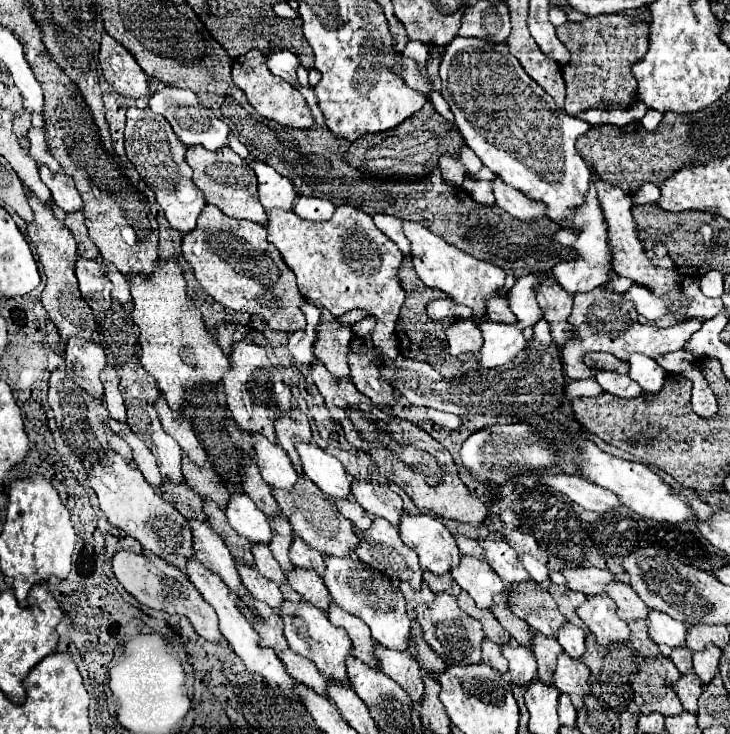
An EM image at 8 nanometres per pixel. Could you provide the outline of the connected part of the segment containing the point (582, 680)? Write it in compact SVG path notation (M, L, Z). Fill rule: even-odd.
M562 653L558 657L558 667L554 671L554 685L560 689L560 693L568 693L572 699L572 705L580 711L584 707L584 699L590 693L588 685L590 669L578 661Z

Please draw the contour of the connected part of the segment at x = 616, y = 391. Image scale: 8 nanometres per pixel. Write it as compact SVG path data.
M600 369L600 371L596 371L596 381L606 393L612 393L616 397L632 399L642 393L642 387L636 381L628 379L628 375L620 375L618 371Z

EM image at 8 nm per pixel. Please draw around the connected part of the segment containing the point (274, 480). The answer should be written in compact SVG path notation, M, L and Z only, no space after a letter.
M254 435L254 459L262 473L262 479L274 489L292 489L298 473L294 471L290 457L276 443L270 443L262 435Z

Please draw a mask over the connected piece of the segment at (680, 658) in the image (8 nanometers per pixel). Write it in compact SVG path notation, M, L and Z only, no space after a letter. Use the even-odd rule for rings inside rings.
M680 647L680 649L672 649L670 659L674 661L676 669L680 673L688 673L688 669L692 669L692 651L688 647Z

